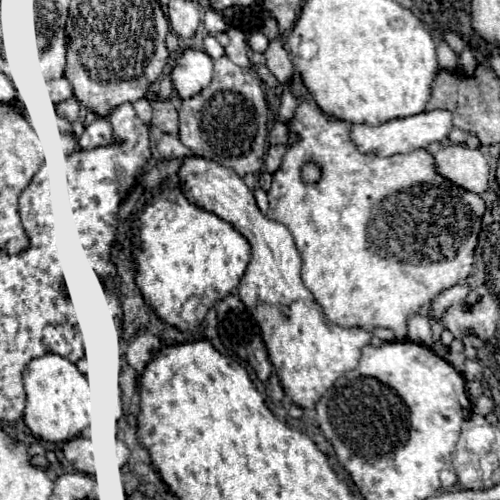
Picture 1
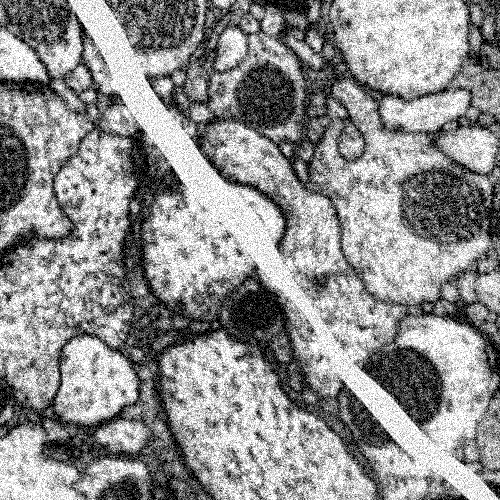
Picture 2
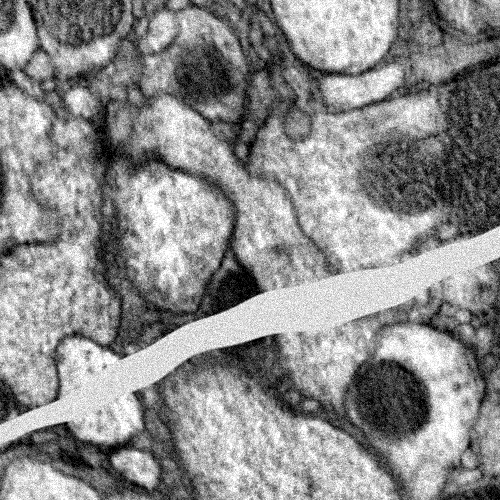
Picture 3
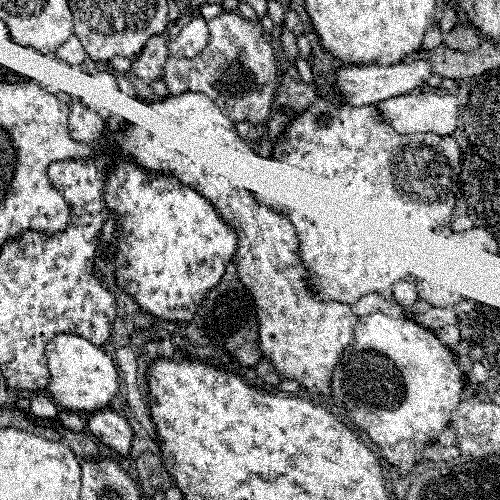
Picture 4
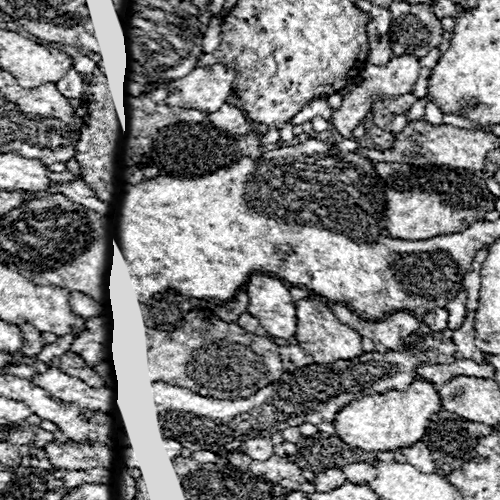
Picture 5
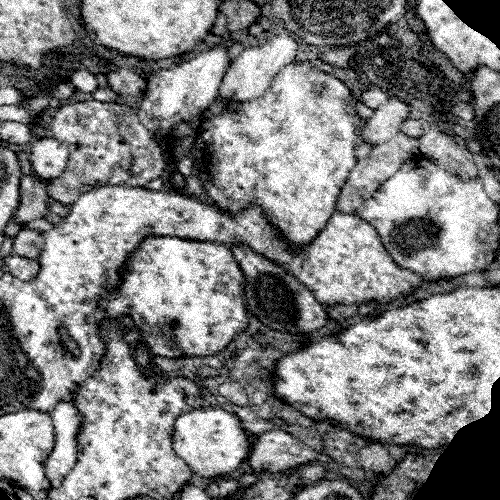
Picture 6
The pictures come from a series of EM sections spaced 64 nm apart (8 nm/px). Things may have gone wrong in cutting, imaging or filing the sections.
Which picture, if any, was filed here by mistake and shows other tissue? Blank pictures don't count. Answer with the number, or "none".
5

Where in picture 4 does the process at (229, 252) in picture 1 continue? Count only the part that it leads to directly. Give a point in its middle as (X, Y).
(173, 247)

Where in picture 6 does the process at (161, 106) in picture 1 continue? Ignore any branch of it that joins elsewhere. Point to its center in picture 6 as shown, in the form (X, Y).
(34, 204)

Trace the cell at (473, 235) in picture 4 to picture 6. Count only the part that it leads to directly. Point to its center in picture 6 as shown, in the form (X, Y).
(382, 127)

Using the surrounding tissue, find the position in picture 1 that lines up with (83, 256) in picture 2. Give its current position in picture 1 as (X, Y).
(44, 274)

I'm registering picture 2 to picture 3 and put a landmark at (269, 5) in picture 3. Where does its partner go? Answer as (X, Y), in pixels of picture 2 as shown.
(332, 28)

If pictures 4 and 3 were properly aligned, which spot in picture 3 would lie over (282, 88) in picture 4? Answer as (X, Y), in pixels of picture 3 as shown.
(255, 89)

